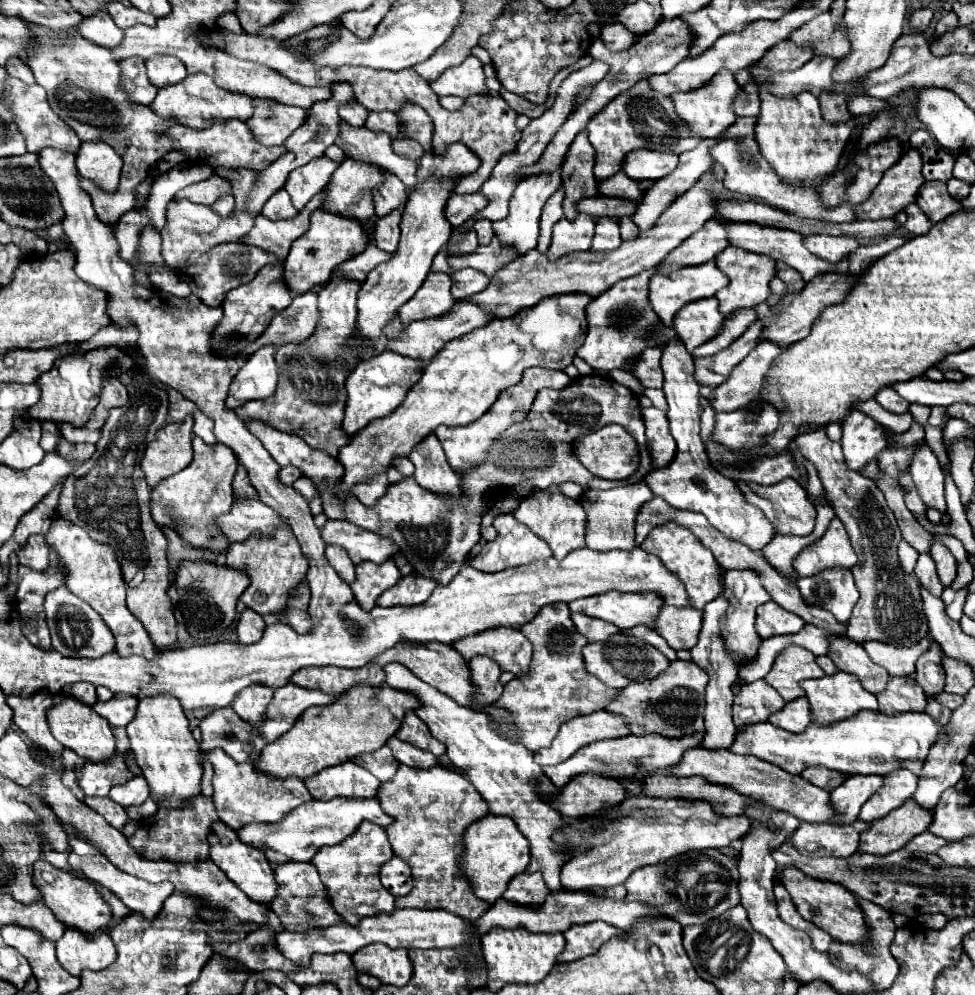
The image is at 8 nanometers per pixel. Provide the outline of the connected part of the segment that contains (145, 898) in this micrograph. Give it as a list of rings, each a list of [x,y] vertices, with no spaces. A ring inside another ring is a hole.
[[[70,840],[70,870],[72,872],[80,872],[84,874],[88,880],[94,880],[96,884],[108,888],[112,894],[116,894],[132,912],[140,912],[146,920],[148,918],[156,918],[156,914],[160,912],[160,906],[162,902],[174,892],[174,886],[170,882],[160,882],[160,884],[150,884],[150,882],[144,882],[136,876],[130,876],[130,874],[124,874],[122,870],[118,870],[112,862],[108,862],[108,858],[98,852],[96,848],[92,848],[88,842],[82,842],[82,840]]]

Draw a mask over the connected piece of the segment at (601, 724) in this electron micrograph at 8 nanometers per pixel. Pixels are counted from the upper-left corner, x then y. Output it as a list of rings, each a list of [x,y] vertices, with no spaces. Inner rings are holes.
[[[600,710],[598,714],[568,720],[564,726],[560,726],[560,732],[556,734],[550,748],[534,752],[534,758],[540,766],[554,766],[568,760],[582,746],[604,738],[622,738],[628,734],[630,726],[626,718],[620,718],[620,714],[608,714],[606,710]]]

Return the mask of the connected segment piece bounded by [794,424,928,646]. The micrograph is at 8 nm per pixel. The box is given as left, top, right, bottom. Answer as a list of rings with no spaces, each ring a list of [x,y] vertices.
[[[802,424],[800,434],[796,434],[794,440],[800,446],[800,452],[804,454],[804,458],[816,466],[820,480],[824,484],[824,490],[828,494],[828,500],[834,506],[836,514],[840,514],[840,502],[844,508],[844,496],[860,496],[860,504],[854,502],[850,512],[854,518],[866,520],[868,532],[876,540],[876,544],[870,550],[870,556],[868,556],[872,562],[860,562],[858,566],[852,568],[854,582],[860,592],[860,600],[856,602],[852,618],[848,622],[846,638],[856,644],[876,640],[876,642],[884,642],[884,644],[908,644],[908,646],[926,638],[928,624],[926,624],[926,618],[922,612],[918,582],[914,576],[906,576],[898,566],[896,548],[898,548],[898,542],[902,540],[902,536],[900,536],[900,528],[898,528],[898,522],[896,522],[892,510],[888,510],[888,506],[884,502],[884,494],[878,490],[878,486],[870,478],[864,478],[862,474],[852,472],[844,466],[844,456],[840,454],[840,444],[832,442],[826,436],[822,426]]]

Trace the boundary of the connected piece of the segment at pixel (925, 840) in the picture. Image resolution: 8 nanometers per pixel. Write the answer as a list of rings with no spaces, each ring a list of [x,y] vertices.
[[[922,832],[918,834],[912,842],[908,842],[908,850],[912,852],[926,852],[926,854],[936,854],[942,846],[946,846],[946,840],[932,834],[932,832]]]

